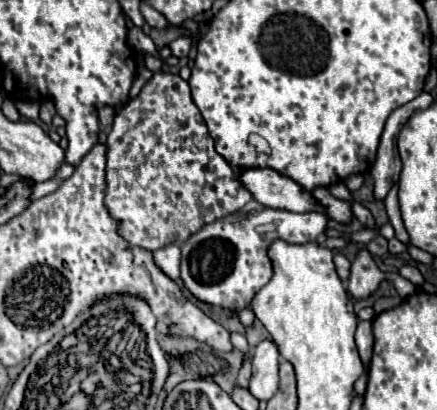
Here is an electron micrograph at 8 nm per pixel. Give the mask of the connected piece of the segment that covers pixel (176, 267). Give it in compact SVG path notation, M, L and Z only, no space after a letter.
M168 244L168 246L154 252L154 262L172 280L180 278L180 258L182 258L182 248L178 244Z

